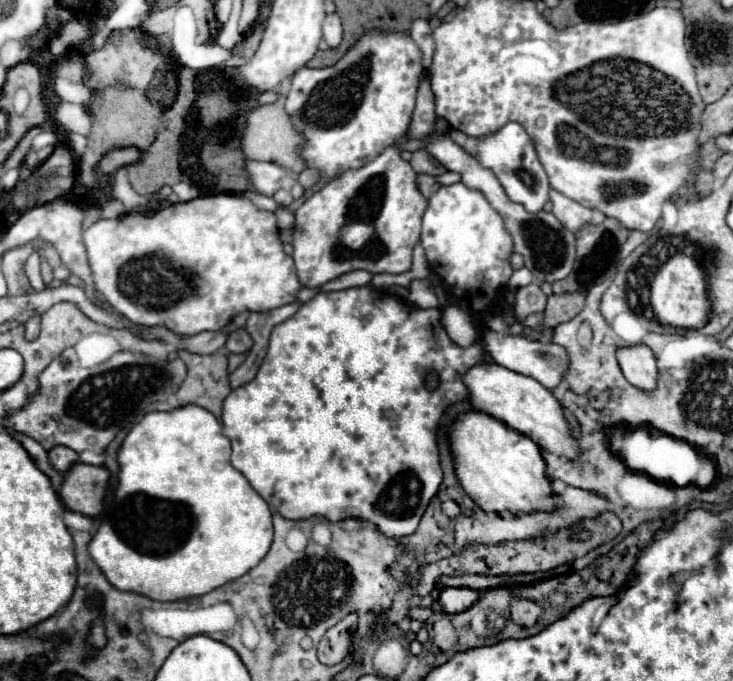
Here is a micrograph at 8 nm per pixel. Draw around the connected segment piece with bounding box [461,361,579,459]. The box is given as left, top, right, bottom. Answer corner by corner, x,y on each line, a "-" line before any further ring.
483,361
473,365
469,371
461,375
467,397
473,403
475,409
493,415
495,419
507,423
515,431
527,435
531,441
535,441
541,449
563,457
563,459
575,459
579,455
577,441
569,433
569,425
563,417
563,407
557,403
553,393
545,389
541,383
537,383
533,377
515,373
507,367
501,367
491,361

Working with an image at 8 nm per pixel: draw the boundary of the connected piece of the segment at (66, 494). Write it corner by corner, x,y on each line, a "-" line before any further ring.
77,461
65,473
59,495
67,509
75,513
85,513
89,517
97,517
97,513
103,511
103,491
107,489
107,483
109,471
105,467
85,465

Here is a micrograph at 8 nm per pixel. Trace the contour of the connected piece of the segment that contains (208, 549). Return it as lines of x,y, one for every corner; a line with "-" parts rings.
183,405
173,411
145,413
143,419
137,425
133,425
131,431
125,435
125,439
117,451
117,463
119,463
119,485
113,493
113,501
111,501
109,509
105,511
105,515
101,519
97,533
89,541
89,555
93,557
97,567
105,573
109,583
115,585
117,589
133,591
133,593
145,595
149,599
155,599
155,601
179,601
179,599
187,599
187,597
197,597
197,595
205,595
213,589
221,587
223,583
227,583
231,579
245,575
249,569
253,569
267,555
271,541
273,541
271,509
265,503
265,499
261,499
257,495
257,491
253,491
253,487
245,479
245,475
241,475
241,471
237,471
231,465
231,443
221,433
221,423
217,421
217,417
211,411
197,407
197,405

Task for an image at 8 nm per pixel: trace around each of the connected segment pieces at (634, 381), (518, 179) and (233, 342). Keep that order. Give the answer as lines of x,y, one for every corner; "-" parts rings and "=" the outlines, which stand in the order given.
647,345
619,347
617,361
627,377
627,381
639,389
651,391
657,385
657,363
653,351
=
511,121
511,123
503,125
501,129
497,129
493,135
485,135
485,137
471,137
457,129
445,133
445,137
449,137
453,143
457,143
461,149
465,149
483,167
491,169
495,173
495,177
499,179
499,183
503,185
507,197
513,203
521,203
531,213
537,213
543,209
543,205
549,199
549,181
547,181
541,161
537,159
533,141
529,139
527,131
519,123
=
241,327
241,329
233,331
233,333
229,333
227,343
225,343
225,349
227,349
229,353
245,353
247,349
251,349
251,345
253,345
253,339
251,339
249,333

